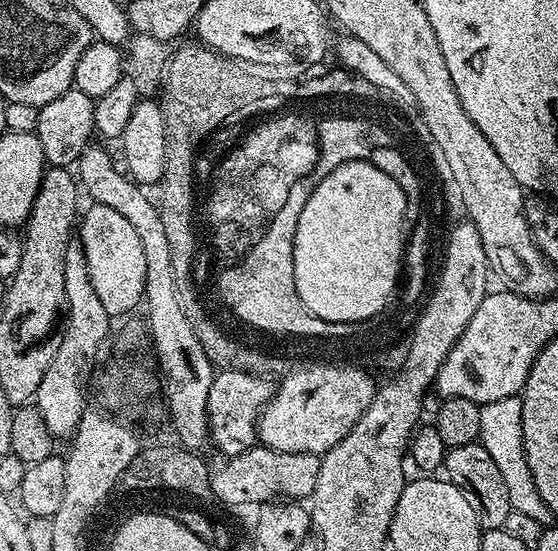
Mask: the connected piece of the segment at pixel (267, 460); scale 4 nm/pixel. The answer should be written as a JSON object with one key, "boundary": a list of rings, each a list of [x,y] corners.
{"boundary":[[[261,444],[252,445],[240,455],[232,456],[228,468],[219,475],[214,474],[216,492],[230,508],[255,506],[267,503],[274,494],[282,494],[290,500],[304,500],[311,497],[314,485],[318,482],[320,457],[312,454],[292,454],[274,451]]]}

